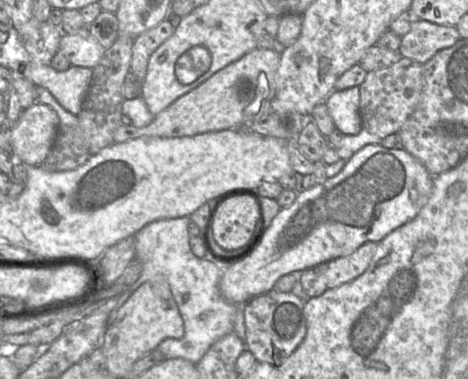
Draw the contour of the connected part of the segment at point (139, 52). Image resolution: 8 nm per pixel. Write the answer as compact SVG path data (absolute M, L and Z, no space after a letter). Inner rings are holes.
M164 19L158 25L146 30L134 39L130 71L143 81L151 54L175 31L169 19Z

